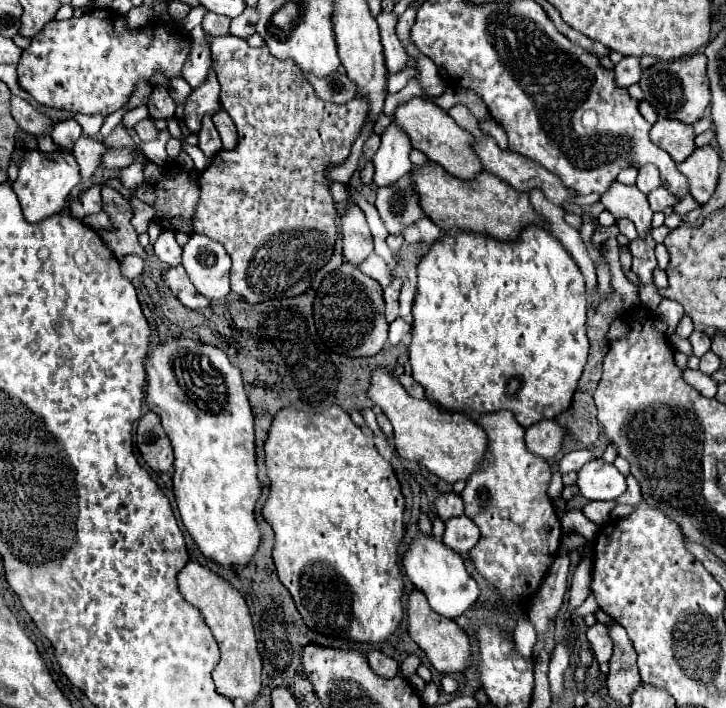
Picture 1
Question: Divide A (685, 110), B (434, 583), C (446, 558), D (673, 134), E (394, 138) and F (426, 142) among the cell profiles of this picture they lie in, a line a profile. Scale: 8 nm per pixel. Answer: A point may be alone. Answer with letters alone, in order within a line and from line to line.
A
B C
D
E
F

